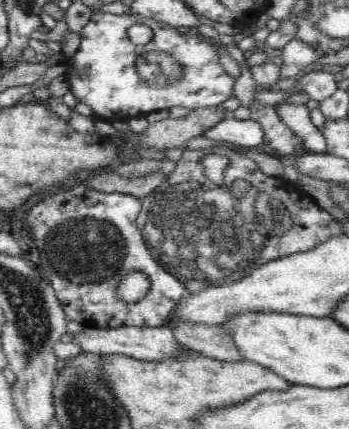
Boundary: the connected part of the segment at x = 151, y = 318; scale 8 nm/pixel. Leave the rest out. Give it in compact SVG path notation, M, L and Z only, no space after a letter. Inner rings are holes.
M84 183L54 193L29 210L25 228L36 244L36 258L40 263L40 271L50 280L68 320L81 323L85 328L98 329L130 326L158 327L169 321L170 315L179 305L178 301L184 295L185 285L164 271L158 261L154 261L137 226L140 212L140 198L129 193L106 193L89 188ZM132 270L140 270L148 274L150 291L140 301L126 303L116 297L115 289L117 283Z

